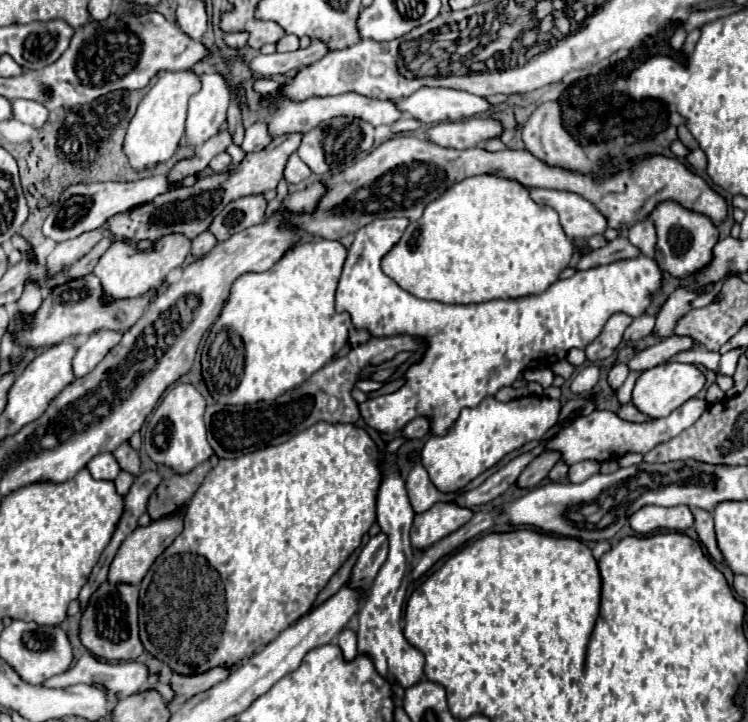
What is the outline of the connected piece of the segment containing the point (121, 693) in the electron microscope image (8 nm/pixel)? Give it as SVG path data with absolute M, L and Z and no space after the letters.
M84 654L74 668L66 674L50 678L44 686L64 688L72 684L94 684L106 690L108 702L118 702L120 698L128 698L146 686L148 670L138 662L98 662L92 654Z

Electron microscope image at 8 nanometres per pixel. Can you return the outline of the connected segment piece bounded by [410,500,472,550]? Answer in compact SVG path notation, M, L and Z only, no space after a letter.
M436 502L430 510L414 516L414 526L410 532L410 540L414 548L426 550L440 538L452 534L462 524L472 518L472 510L460 506L458 502Z

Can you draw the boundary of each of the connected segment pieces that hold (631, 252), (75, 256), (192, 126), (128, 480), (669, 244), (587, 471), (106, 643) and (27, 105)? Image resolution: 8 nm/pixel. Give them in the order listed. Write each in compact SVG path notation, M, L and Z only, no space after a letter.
M618 236L612 242L608 242L604 248L592 250L590 254L582 256L582 260L578 262L578 270L586 270L592 266L600 266L600 264L610 264L616 260L624 260L624 258L636 258L640 256L640 250L636 246L632 246L628 242L626 236Z
M100 226L96 230L84 232L76 238L64 240L60 242L46 258L46 266L50 274L56 274L58 270L66 270L70 268L74 262L78 262L84 254L88 254L92 250L92 246L106 234L106 226Z
M204 74L202 88L190 98L186 120L186 142L194 148L212 138L226 120L230 106L230 90L222 74Z
M120 472L118 478L114 480L118 494L120 494L120 496L126 496L128 490L130 490L130 486L132 486L132 482L134 482L134 476L132 476L132 474L128 474L128 472Z
M664 200L654 208L650 218L658 232L656 260L664 272L670 272L672 276L690 276L712 260L712 248L718 242L718 230L708 216L692 212L674 200Z
M584 460L570 466L568 478L570 482L584 482L584 478L590 478L592 474L598 474L598 472L600 472L600 464L596 460Z
M104 580L82 610L80 640L98 658L114 662L136 660L144 652L138 638L138 588L134 584L114 584L110 580Z
M14 100L12 112L16 120L20 120L22 124L30 124L34 128L40 128L48 116L46 106L40 104L38 100Z

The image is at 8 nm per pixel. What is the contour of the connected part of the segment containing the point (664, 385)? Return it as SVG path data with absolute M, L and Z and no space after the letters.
M666 362L666 364L660 364L660 366L646 370L636 380L636 386L632 392L632 402L648 418L664 418L670 412L674 412L676 408L680 408L686 400L694 398L704 388L704 384L706 384L706 378L694 364Z

